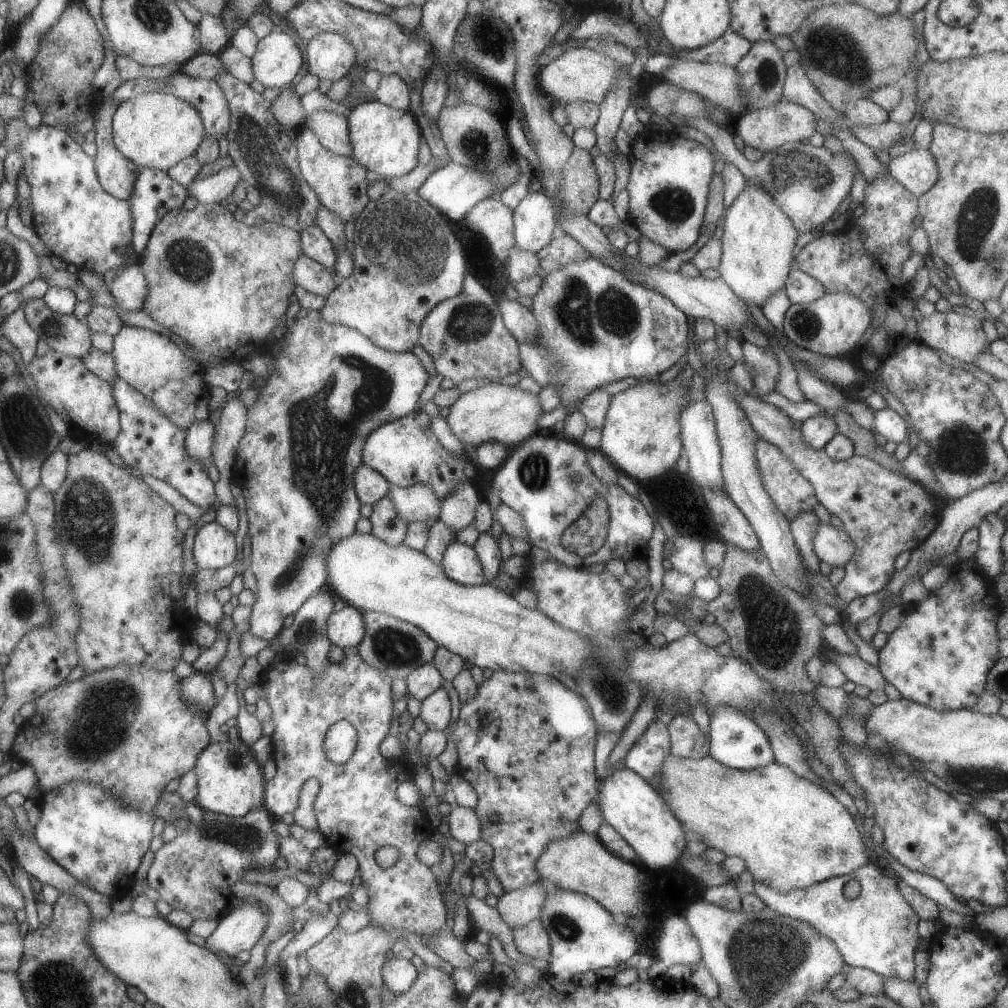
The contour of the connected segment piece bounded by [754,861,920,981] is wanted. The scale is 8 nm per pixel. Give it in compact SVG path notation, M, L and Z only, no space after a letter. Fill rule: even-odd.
M866 862L850 874L823 880L788 894L782 894L764 882L755 882L754 892L770 910L802 920L822 936L830 938L846 960L846 965L870 969L886 978L914 980L920 918L902 896L898 882L884 875L883 870L874 862ZM850 880L858 880L861 886L860 895L853 900L844 896L844 886Z

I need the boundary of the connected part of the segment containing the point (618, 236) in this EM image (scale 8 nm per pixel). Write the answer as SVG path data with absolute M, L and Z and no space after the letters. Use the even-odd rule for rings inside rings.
M598 199L598 202L592 206L587 216L596 226L605 230L608 240L612 242L612 246L618 250L624 250L626 244L630 242L624 228L623 221L620 220L612 202L604 199Z

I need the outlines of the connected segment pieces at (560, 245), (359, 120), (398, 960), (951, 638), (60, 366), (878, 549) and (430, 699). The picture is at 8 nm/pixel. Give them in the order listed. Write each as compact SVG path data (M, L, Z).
M566 233L554 236L550 244L537 252L537 255L540 266L548 273L562 270L570 262L584 262L591 257L588 250L579 247L577 240Z
M368 101L352 109L348 116L352 159L366 170L372 170L386 181L412 172L418 166L422 130L412 110L395 109L380 101Z
M401 954L390 955L383 968L383 985L388 986L394 994L408 992L418 973L411 960Z
M977 569L952 572L942 588L929 592L924 602L909 607L902 624L888 635L888 642L879 650L878 668L906 700L942 712L973 709L986 689L988 672L1001 657L996 628L1002 606L994 584Z
M51 350L32 358L28 365L36 382L39 399L50 406L67 424L68 435L88 444L111 445L121 429L120 411L114 400L112 384L90 372L79 358Z
M740 394L738 402L740 402L744 414L748 417L752 428L756 430L760 438L769 440L776 448L780 448L782 452L788 455L788 458L798 468L798 472L801 472L806 480L812 483L817 502L822 504L831 516L836 516L842 521L843 529L852 538L852 542L856 546L856 552L854 552L852 560L845 566L844 578L837 586L834 586L836 594L844 602L849 603L860 596L868 596L884 590L888 580L892 578L892 574L895 572L894 561L896 558L902 552L908 552L908 550L912 552L912 550L918 548L940 524L942 510L935 503L933 496L928 494L921 484L916 484L916 482L912 482L907 476L904 476L904 473L900 474L896 470L884 468L871 458L855 453L848 460L836 461L832 460L823 448L820 448L820 450L810 448L802 438L801 428L797 427L780 408L770 403L765 403L750 394Z
M440 687L436 692L421 701L419 717L426 722L429 729L444 731L450 726L451 700L445 688Z

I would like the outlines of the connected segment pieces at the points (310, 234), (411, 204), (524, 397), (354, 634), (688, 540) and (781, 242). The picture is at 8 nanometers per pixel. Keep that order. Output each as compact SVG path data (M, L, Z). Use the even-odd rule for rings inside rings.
M312 224L312 226L302 228L299 233L304 255L312 257L312 260L316 260L316 262L320 262L322 266L326 266L328 270L334 271L337 256L332 242L330 242L328 236L324 234L324 230L322 230L318 224Z
M389 189L383 196L380 196L378 200L370 200L366 205L366 208L362 209L362 214L359 214L355 220L355 232L354 232L354 272L348 278L339 280L336 290L327 296L323 307L319 310L321 318L326 322L335 325L344 325L355 328L368 336L374 344L394 352L408 352L412 351L414 345L419 342L420 329L426 316L447 298L454 298L458 296L459 292L462 292L462 286L464 286L464 276L468 274L468 258L464 254L464 248L462 244L458 242L458 238L454 236L452 228L448 226L448 222L444 220L444 216L432 206L432 204L426 204L426 200L422 200L418 196L418 192L396 192L396 190Z
M486 382L480 388L461 394L445 419L462 444L480 446L484 442L494 441L506 446L520 446L541 430L538 420L544 410L538 395L518 386Z
M348 604L342 610L334 611L328 618L326 634L331 644L341 649L357 647L366 634L362 611Z
M678 535L670 555L670 564L674 570L688 574L692 580L709 576L710 568L704 560L704 542L686 535Z
M746 183L742 194L734 200L734 204L724 214L724 233L722 234L722 258L718 268L724 282L748 304L756 304L762 308L766 300L786 286L791 266L795 262L792 252L799 236L793 220L777 204L776 200L756 184Z

